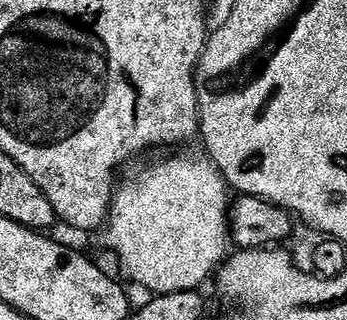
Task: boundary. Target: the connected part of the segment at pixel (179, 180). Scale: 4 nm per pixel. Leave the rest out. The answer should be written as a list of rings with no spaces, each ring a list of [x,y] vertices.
[[[171,153],[168,159],[159,159],[156,163],[151,163],[148,167],[143,167],[136,173],[132,179],[127,179],[118,184],[115,198],[111,200],[111,213],[105,224],[105,232],[107,231],[107,243],[115,250],[115,255],[119,258],[121,266],[127,270],[127,275],[135,283],[140,283],[145,290],[151,291],[155,295],[168,295],[169,293],[181,293],[182,291],[193,291],[202,288],[202,283],[207,278],[214,276],[220,267],[228,258],[227,243],[229,247],[229,198],[227,199],[227,191],[229,192],[229,184],[226,179],[219,173],[218,167],[211,162],[210,158],[199,155],[175,155],[179,153]]]

